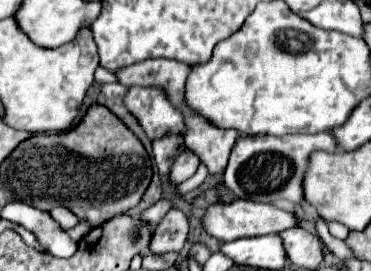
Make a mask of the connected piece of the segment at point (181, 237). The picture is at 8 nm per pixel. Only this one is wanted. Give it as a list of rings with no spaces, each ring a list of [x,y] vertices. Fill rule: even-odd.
[[[169,210],[161,220],[161,224],[155,228],[149,242],[149,250],[153,254],[179,252],[187,240],[187,230],[189,230],[189,224],[185,214],[181,210]]]

